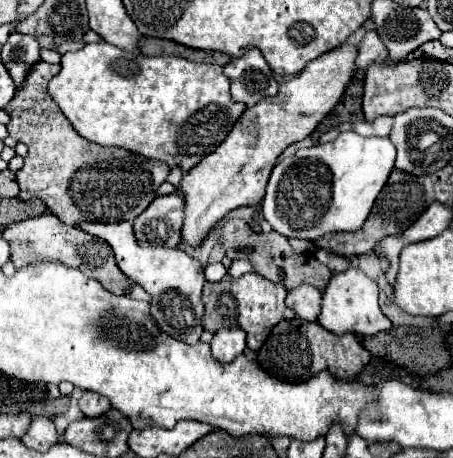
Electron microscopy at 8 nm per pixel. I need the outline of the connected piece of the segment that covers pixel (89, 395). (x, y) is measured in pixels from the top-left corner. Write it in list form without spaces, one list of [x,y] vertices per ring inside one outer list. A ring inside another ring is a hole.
[[[85,392],[83,398],[79,400],[79,408],[85,416],[93,418],[93,416],[101,416],[107,410],[111,410],[111,402],[105,396],[97,394],[97,392]]]

